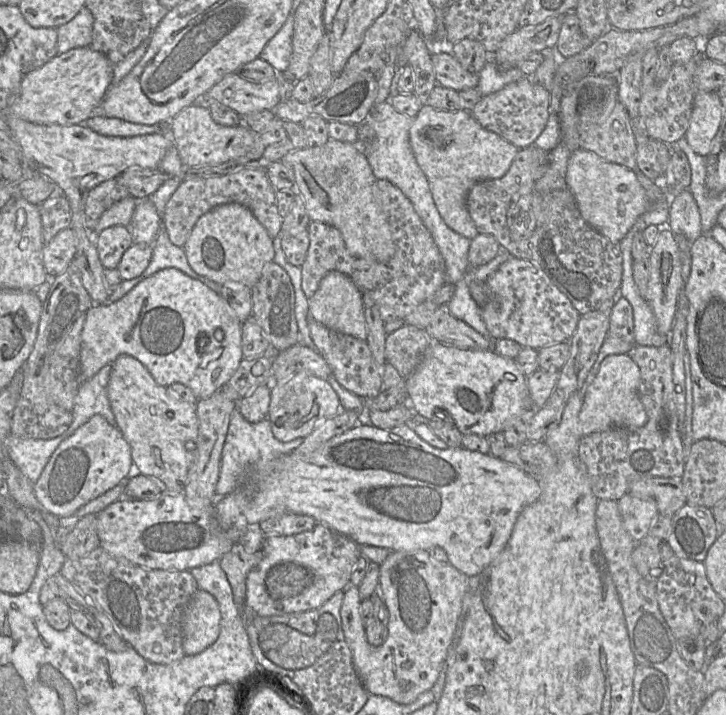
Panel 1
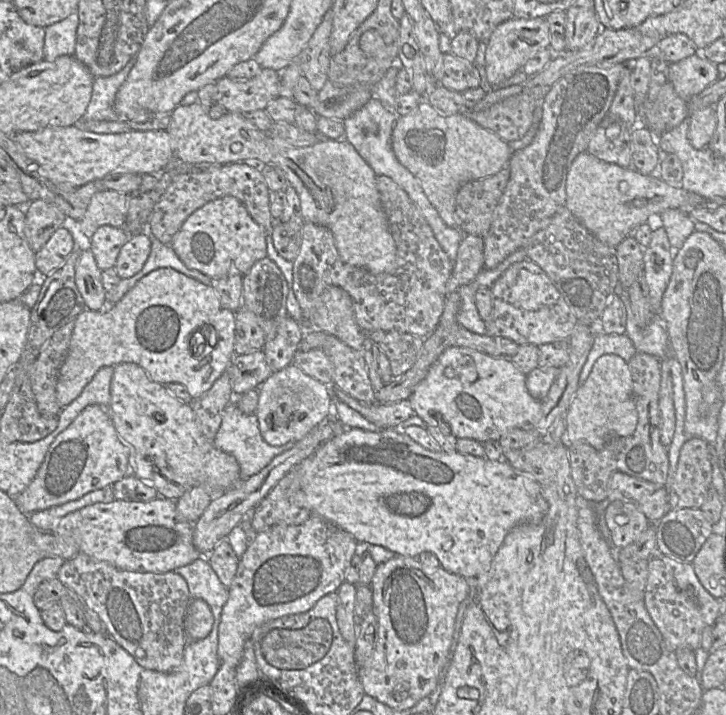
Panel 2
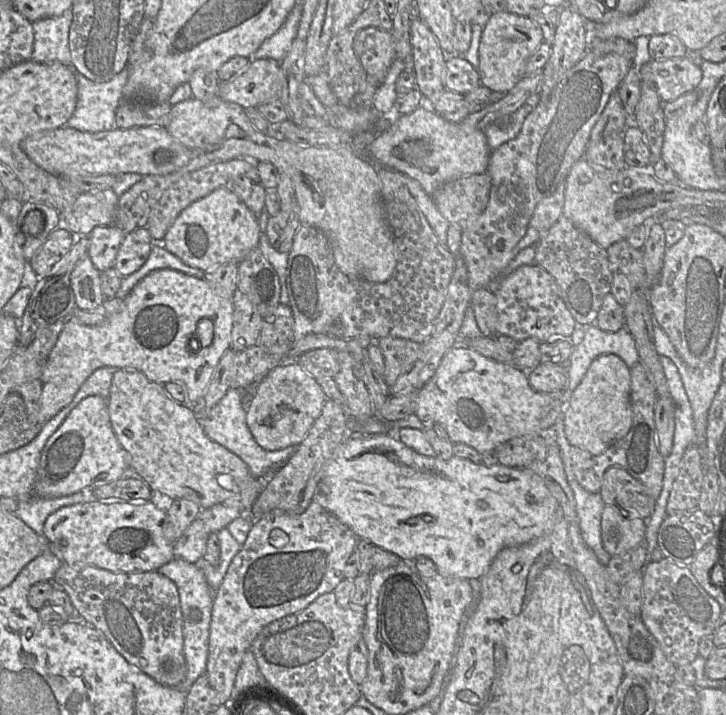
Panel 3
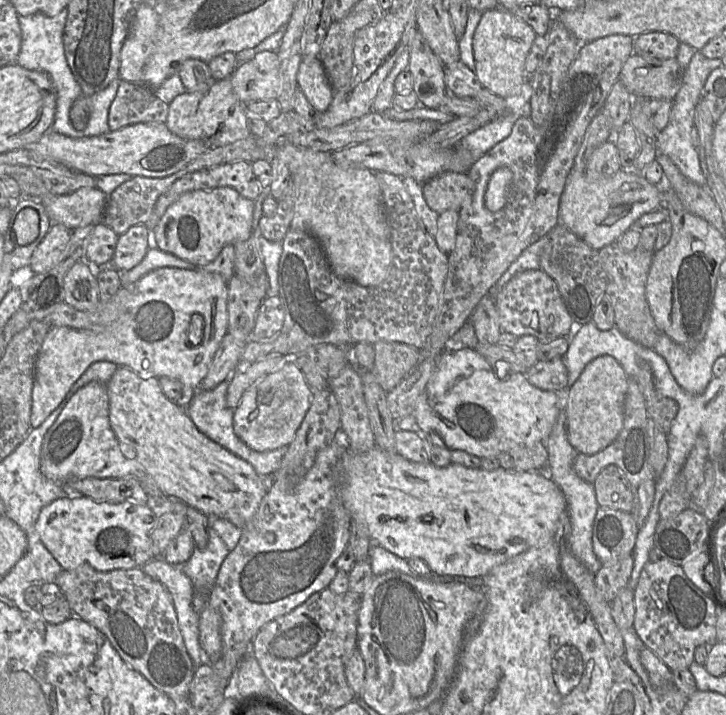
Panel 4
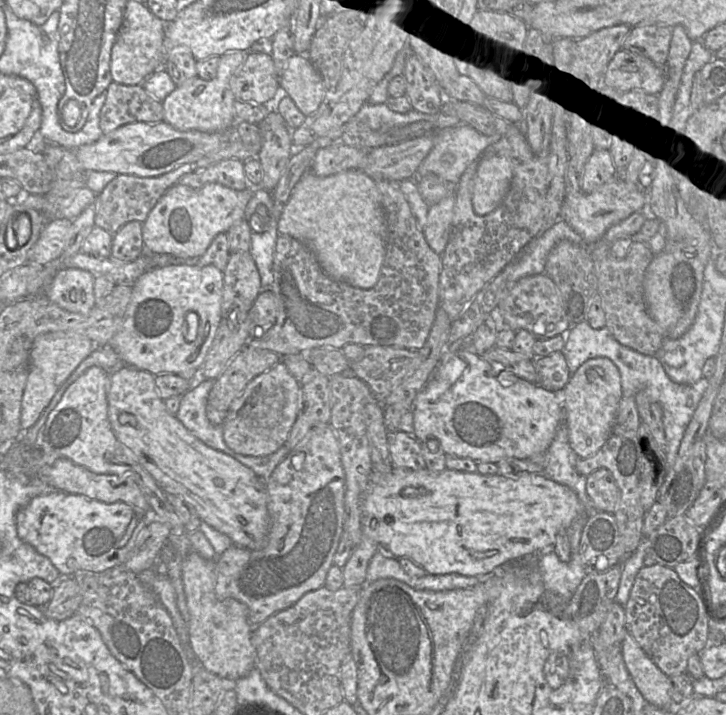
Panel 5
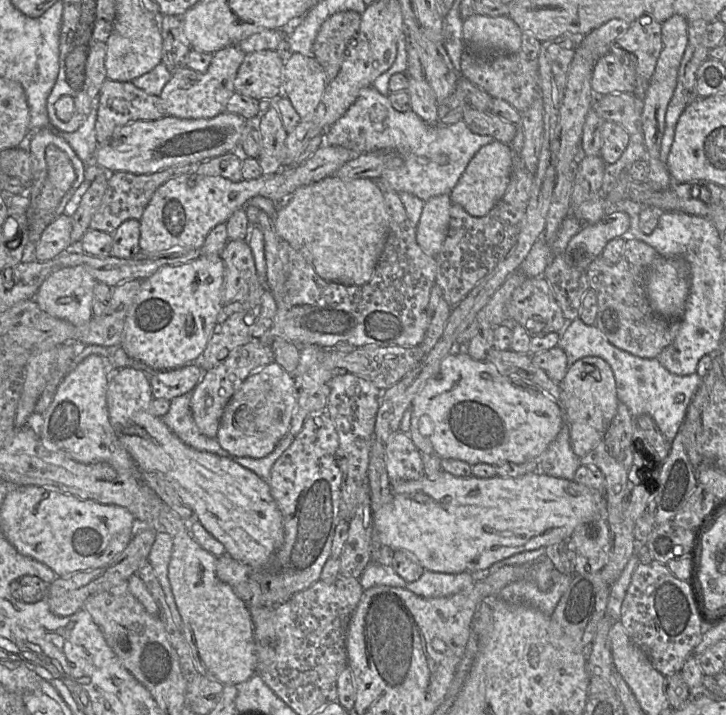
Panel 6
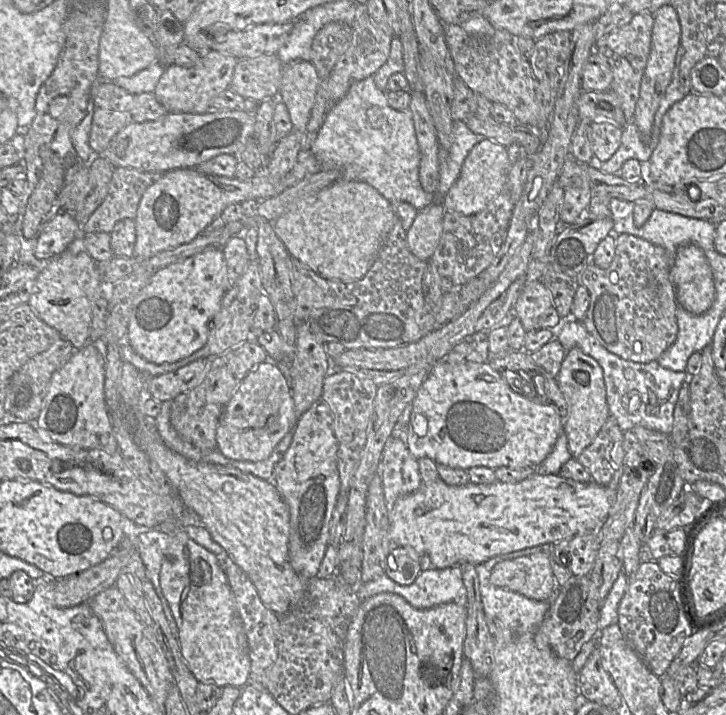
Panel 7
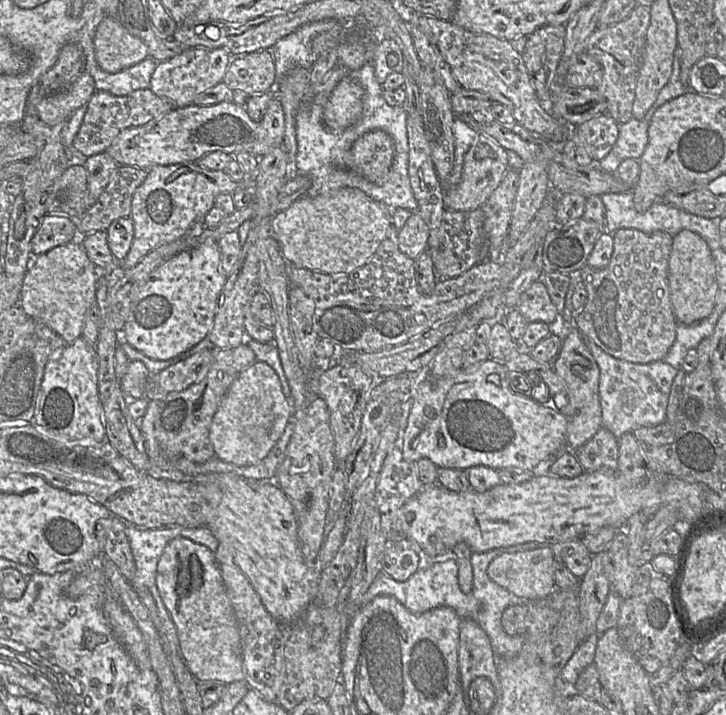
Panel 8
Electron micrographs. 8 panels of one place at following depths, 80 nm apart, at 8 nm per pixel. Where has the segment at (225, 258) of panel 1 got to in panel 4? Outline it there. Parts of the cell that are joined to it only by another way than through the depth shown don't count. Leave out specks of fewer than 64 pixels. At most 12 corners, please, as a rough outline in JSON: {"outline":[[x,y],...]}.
{"outline":[[231,187],[195,190],[151,234],[204,266],[251,238],[254,201]]}

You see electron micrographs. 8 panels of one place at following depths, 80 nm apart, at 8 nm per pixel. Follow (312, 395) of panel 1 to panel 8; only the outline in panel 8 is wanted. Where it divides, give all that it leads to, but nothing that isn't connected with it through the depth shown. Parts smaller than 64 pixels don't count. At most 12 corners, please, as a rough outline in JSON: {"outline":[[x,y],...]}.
{"outline":[[256,361],[213,416],[215,456],[259,463],[292,404],[279,376]]}

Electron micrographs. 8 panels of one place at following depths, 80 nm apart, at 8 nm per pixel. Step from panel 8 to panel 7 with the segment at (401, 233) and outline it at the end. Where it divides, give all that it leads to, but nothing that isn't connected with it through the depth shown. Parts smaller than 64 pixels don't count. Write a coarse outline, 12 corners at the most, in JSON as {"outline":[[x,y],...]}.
{"outline":[[441,201],[418,210],[407,230],[410,251],[429,261],[443,231]]}

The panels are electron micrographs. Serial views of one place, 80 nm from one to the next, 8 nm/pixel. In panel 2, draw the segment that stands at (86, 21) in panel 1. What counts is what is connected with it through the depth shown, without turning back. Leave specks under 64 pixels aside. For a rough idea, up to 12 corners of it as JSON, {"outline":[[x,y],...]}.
{"outline":[[79,16],[45,27],[45,61],[75,52]]}

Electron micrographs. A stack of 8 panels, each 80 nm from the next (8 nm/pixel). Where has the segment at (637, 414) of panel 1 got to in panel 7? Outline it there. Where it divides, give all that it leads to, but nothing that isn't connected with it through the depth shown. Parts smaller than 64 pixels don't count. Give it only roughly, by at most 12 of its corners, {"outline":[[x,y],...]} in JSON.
{"outline":[[575,347],[556,380],[577,458],[610,416],[603,369]]}

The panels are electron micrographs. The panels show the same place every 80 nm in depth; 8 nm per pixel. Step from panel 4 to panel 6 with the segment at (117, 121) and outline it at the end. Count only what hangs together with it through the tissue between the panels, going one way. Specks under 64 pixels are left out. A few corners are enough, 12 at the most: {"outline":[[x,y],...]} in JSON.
{"outline":[[106,80],[95,124],[98,145],[116,129],[166,115],[158,96]]}

